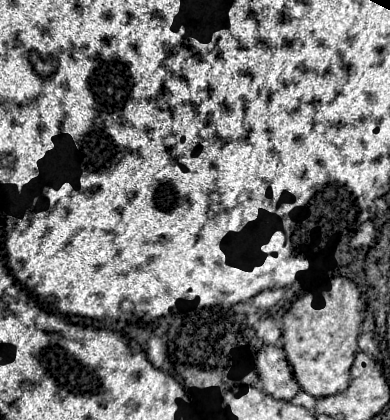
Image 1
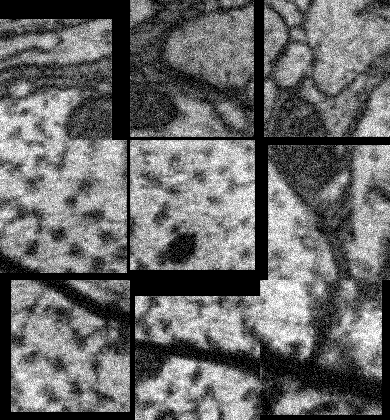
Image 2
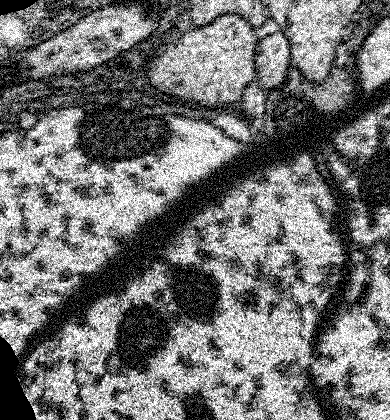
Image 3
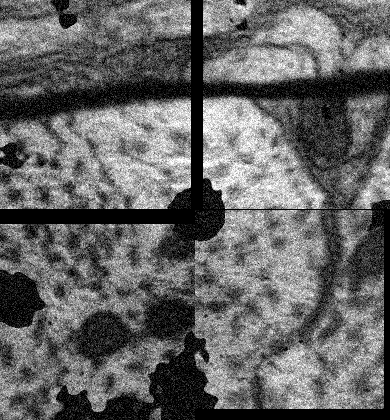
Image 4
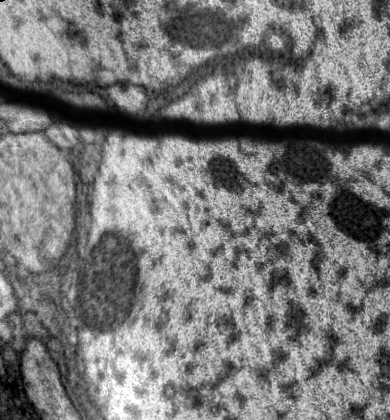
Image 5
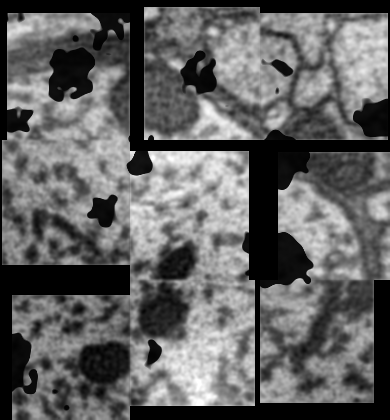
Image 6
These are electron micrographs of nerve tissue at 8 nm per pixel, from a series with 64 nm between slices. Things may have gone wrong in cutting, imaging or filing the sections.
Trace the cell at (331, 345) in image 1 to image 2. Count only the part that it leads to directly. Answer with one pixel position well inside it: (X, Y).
(228, 46)

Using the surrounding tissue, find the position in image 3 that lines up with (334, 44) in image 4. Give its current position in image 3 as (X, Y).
(256, 0)

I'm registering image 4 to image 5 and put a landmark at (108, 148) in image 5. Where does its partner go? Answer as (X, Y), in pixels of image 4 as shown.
(269, 122)

